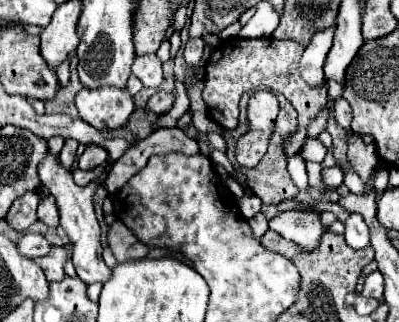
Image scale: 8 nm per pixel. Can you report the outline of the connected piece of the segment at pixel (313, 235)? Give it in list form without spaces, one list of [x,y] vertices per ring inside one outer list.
[[[308,208],[308,210],[286,210],[276,214],[270,220],[270,230],[294,242],[300,250],[314,252],[320,244],[320,236],[326,230],[343,234],[345,229],[334,229],[332,226],[320,224],[320,212],[314,208]]]

